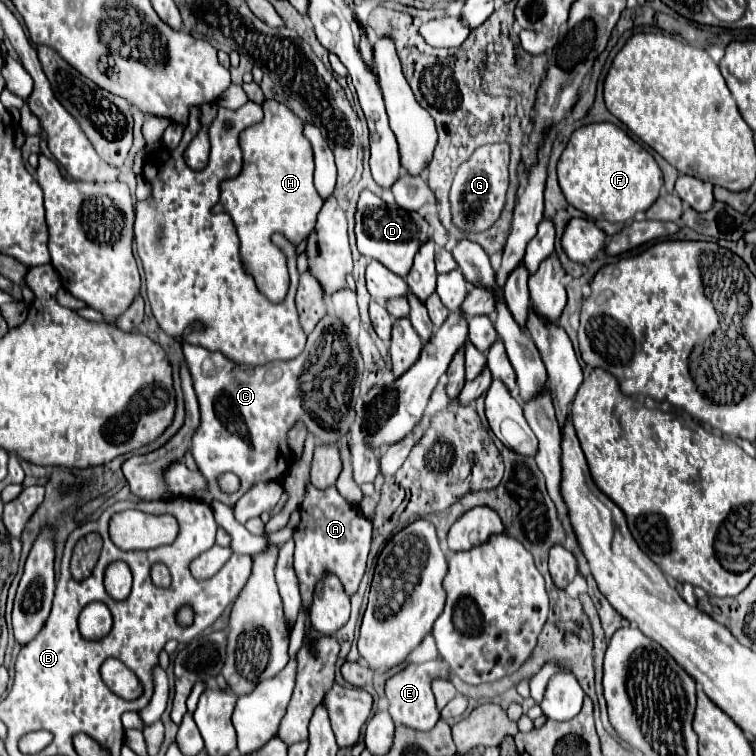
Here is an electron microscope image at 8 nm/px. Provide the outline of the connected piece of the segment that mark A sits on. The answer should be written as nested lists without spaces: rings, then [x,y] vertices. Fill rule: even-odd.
[[[311,483],[305,485],[305,499],[299,507],[301,525],[295,529],[295,573],[301,583],[301,599],[309,609],[313,599],[313,587],[327,573],[335,573],[345,591],[353,595],[363,579],[365,563],[371,547],[371,521],[359,513],[359,507],[339,495],[335,487],[317,489]]]

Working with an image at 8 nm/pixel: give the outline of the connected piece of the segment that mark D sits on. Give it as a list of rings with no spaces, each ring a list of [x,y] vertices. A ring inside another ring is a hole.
[[[363,189],[357,201],[357,211],[355,211],[355,237],[357,237],[357,249],[361,255],[375,259],[395,275],[405,277],[413,265],[415,253],[429,239],[429,227],[427,227],[427,221],[417,211],[389,207],[369,189]]]

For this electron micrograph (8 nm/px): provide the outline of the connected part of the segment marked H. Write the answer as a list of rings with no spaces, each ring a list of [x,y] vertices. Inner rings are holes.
[[[265,99],[261,107],[263,119],[257,125],[247,127],[239,139],[243,151],[241,173],[233,179],[221,181],[220,199],[213,207],[213,213],[223,211],[231,215],[241,239],[241,263],[249,263],[249,275],[253,279],[255,275],[261,275],[261,279],[267,279],[265,285],[283,285],[271,279],[273,275],[283,281],[283,271],[285,287],[275,291],[275,297],[277,293],[283,297],[289,285],[285,255],[271,243],[271,235],[277,231],[277,223],[281,223],[281,235],[285,235],[293,245],[299,245],[315,227],[323,199],[313,185],[313,151],[309,141],[303,137],[301,119],[285,103],[273,99]],[[265,265],[277,269],[261,269]],[[271,271],[277,271],[279,275]]]

